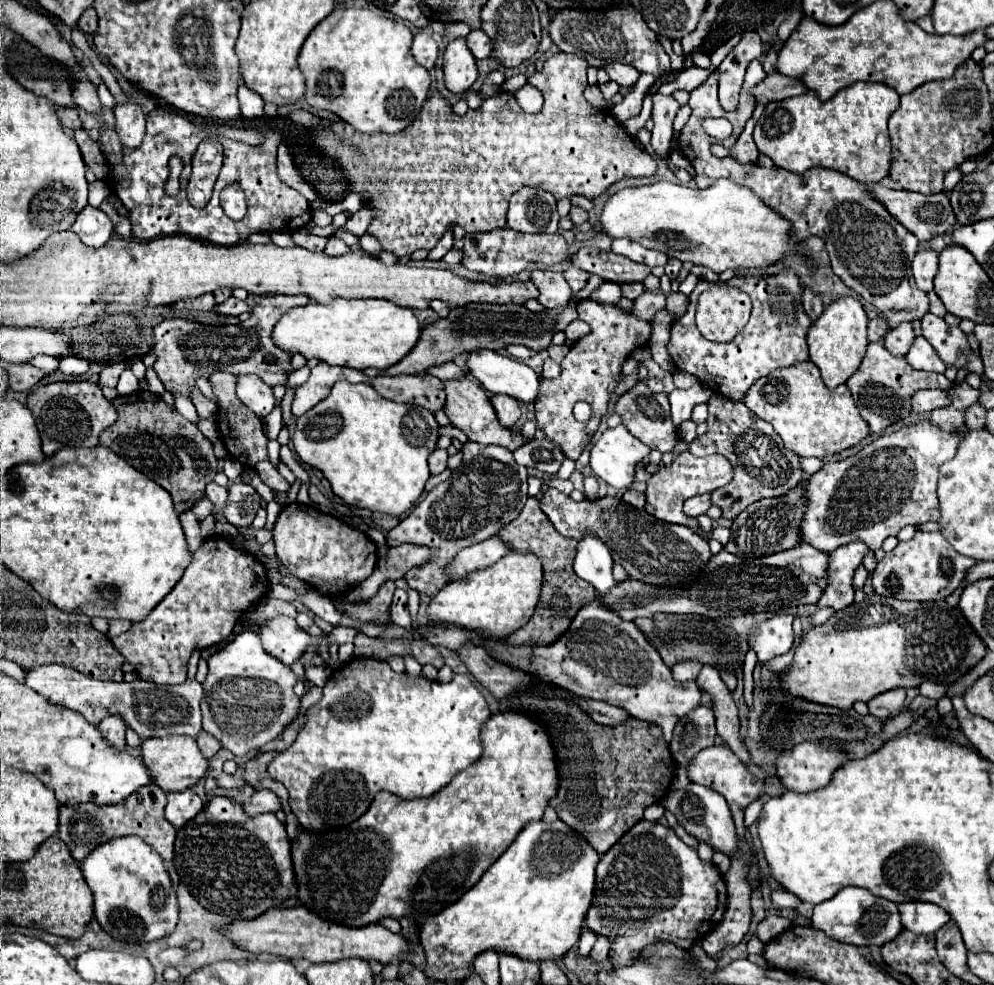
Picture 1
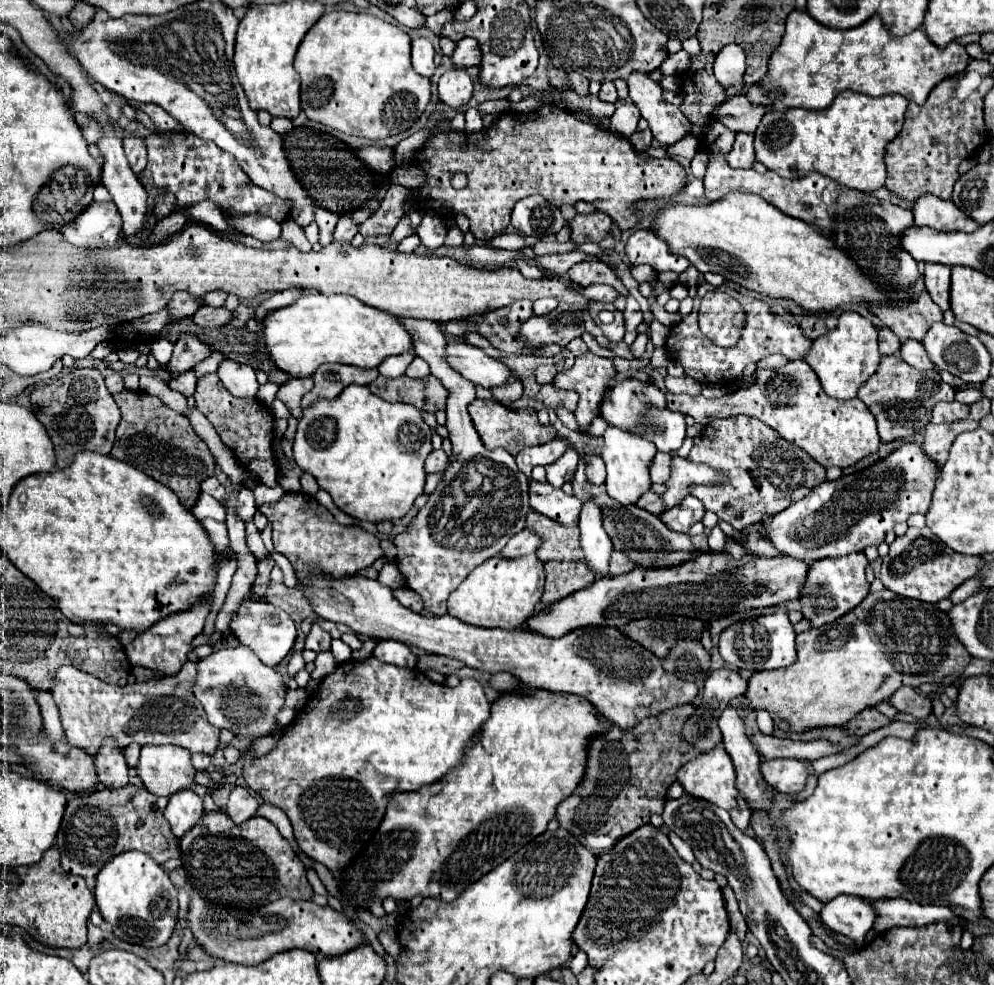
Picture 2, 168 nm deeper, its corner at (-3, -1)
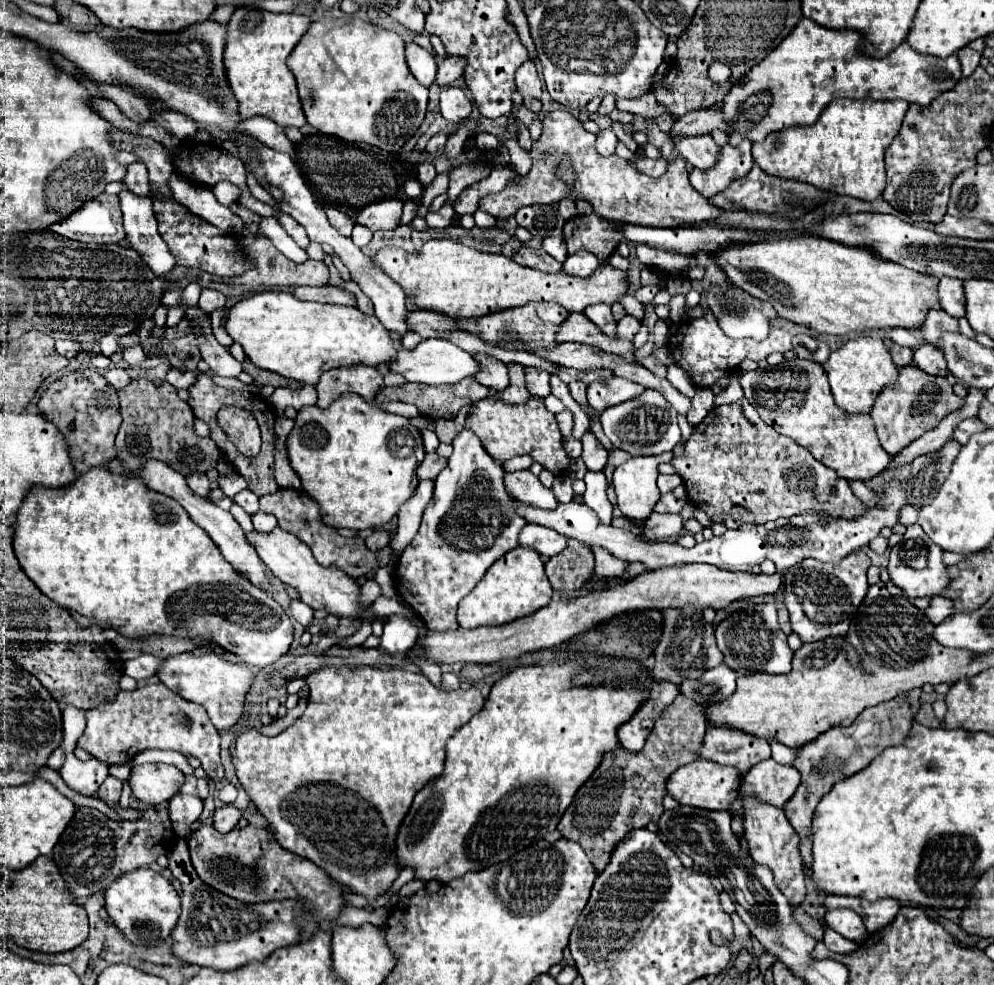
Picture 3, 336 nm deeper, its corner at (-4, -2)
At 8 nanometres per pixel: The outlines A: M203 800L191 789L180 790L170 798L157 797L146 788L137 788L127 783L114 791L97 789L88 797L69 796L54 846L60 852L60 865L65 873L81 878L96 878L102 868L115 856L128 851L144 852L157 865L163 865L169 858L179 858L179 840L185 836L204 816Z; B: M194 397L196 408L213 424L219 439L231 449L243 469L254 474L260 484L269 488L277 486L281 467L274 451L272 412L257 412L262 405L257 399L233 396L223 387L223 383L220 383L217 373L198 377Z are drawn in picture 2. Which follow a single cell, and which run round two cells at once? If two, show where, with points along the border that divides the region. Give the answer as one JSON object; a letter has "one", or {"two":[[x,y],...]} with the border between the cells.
{"A":{"two":[[168,799],[163,814],[170,825],[171,831],[179,839]]},"B":"one"}

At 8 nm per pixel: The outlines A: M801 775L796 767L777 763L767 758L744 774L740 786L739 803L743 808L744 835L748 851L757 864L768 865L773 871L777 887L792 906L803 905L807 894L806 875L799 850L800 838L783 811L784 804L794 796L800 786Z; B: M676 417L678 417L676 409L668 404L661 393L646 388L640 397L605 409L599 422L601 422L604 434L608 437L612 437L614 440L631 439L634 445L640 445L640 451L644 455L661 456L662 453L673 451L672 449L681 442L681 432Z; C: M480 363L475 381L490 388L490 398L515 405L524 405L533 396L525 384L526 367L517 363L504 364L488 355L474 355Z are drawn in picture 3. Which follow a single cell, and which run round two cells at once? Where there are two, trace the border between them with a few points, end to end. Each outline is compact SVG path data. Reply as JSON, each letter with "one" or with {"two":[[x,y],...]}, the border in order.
{"A":{"two":[[740,796],[755,794],[760,799],[782,808]]},"B":"one","C":{"two":[[507,364],[509,383],[500,391],[491,390]]}}

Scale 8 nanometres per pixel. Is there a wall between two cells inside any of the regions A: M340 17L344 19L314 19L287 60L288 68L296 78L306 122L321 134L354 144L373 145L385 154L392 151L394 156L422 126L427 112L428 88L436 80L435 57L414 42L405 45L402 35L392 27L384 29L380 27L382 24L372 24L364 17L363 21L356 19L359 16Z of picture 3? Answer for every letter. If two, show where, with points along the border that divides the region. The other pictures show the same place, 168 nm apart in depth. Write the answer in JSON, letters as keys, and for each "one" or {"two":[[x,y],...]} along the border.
{"A":{"two":[[405,45],[404,56],[409,70],[427,88]]}}

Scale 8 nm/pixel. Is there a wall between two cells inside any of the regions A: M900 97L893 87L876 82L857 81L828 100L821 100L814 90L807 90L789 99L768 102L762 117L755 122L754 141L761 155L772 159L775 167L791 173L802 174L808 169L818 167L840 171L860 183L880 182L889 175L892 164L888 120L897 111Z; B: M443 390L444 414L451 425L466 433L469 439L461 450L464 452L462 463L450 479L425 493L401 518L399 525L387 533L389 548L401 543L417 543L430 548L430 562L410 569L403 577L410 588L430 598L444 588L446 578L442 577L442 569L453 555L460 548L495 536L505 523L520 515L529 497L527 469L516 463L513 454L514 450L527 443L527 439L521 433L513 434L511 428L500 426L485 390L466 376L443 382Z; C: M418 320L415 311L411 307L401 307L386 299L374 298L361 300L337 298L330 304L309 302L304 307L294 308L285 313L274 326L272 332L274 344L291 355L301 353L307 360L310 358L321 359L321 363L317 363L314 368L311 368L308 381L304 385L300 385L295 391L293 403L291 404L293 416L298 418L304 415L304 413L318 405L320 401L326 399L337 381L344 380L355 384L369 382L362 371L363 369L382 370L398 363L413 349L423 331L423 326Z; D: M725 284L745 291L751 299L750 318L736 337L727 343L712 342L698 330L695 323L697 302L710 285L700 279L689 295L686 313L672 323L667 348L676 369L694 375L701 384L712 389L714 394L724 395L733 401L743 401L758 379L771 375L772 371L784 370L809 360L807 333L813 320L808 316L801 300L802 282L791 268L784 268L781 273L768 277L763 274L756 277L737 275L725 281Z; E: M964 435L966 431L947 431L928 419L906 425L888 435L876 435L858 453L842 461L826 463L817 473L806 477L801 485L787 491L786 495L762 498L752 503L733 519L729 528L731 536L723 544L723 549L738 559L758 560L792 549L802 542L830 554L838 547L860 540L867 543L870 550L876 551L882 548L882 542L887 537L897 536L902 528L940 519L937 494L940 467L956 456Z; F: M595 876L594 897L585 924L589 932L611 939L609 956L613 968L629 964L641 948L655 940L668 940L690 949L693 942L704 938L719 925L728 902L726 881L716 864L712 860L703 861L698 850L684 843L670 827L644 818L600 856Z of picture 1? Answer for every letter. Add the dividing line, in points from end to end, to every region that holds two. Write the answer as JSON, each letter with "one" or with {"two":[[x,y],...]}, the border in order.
{"A":"one","B":{"two":[[468,440],[484,444],[502,444],[513,451]]},"C":{"two":[[321,362],[345,365],[361,370]]},"D":"one","E":{"two":[[806,478],[806,498],[808,503],[799,529],[803,541]]},"F":"one"}

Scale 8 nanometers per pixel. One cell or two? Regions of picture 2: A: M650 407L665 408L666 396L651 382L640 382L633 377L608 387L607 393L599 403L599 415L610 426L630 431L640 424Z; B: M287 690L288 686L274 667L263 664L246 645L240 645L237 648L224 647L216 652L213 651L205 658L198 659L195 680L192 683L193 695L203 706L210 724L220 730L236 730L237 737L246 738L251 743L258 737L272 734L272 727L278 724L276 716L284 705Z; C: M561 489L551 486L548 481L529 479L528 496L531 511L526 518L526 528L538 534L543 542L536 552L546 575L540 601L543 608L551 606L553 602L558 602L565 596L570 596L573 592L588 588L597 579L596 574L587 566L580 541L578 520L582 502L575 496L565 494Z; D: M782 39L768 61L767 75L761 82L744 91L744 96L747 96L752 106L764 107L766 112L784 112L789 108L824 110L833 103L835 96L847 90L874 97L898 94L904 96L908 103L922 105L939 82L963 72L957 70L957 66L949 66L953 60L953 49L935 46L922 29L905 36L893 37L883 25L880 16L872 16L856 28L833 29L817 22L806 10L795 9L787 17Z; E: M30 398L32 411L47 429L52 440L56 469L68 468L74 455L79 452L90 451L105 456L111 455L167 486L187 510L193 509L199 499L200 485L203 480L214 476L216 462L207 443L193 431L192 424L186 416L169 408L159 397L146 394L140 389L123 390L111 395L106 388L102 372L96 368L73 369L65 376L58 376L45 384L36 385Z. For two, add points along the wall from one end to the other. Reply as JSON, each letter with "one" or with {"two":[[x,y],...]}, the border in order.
{"A":"one","B":"one","C":{"two":[[531,510],[542,513],[568,526],[577,525]]},"D":"one","E":{"two":[[114,395],[113,399],[118,407],[120,419],[115,429],[115,438],[110,454]]}}

